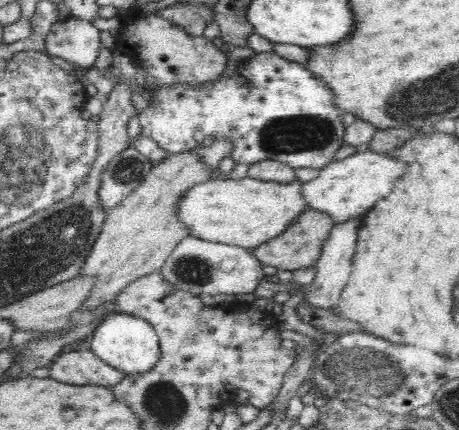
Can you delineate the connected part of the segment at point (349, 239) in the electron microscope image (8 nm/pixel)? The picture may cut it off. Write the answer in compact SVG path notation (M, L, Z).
M361 215L354 218L354 220L336 224L330 229L330 234L322 247L320 260L314 266L317 271L316 276L310 285L303 288L304 300L310 304L326 310L337 310L341 292L348 282L350 273L352 273L352 258L354 258L356 250L356 236L358 236L362 219Z

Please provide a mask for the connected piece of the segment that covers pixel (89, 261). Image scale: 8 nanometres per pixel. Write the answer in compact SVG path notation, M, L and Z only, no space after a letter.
M198 148L195 151L191 152L184 152L183 154L178 155L171 155L168 154L167 158L158 165L154 165L154 168L146 174L144 177L144 180L142 181L142 184L132 192L121 204L118 204L115 208L108 209L106 211L107 215L104 219L102 228L100 229L100 234L96 237L95 243L93 244L92 250L89 252L88 258L84 260L84 266L82 266L82 270L80 270L80 274L78 274L78 277L84 278L84 277L92 277L96 279L96 284L92 287L92 290L89 292L89 295L86 297L86 300L84 300L83 305L81 308L98 308L98 306L102 306L102 304L108 304L108 302L112 302L112 300L117 300L117 295L124 290L130 284L131 282L134 282L135 280L138 280L139 278L142 278L143 276L150 275L154 272L159 272L160 268L166 264L166 260L170 258L172 251L175 249L175 246L183 239L186 238L189 235L189 230L187 229L187 226L184 226L181 224L181 222L178 220L177 217L177 208L178 204L182 202L182 198L184 198L184 192L186 190L192 188L192 186L196 186L196 184L204 184L204 181L212 179L210 177L210 174L214 168L208 167L206 163L202 163L202 156L199 156L197 154L197 151L200 151L200 148Z

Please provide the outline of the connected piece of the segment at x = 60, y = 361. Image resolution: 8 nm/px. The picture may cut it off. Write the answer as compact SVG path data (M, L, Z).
M92 350L62 353L48 367L50 377L66 384L100 384L112 388L127 375L104 362Z

